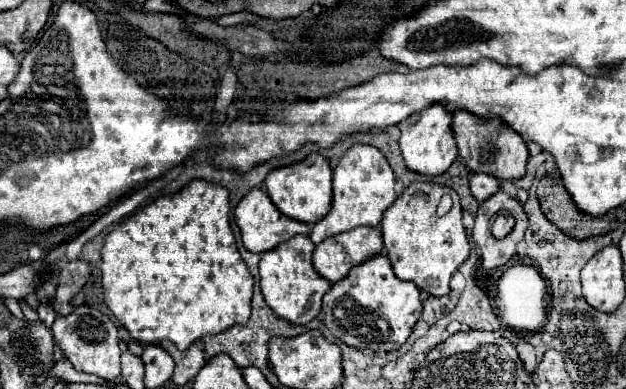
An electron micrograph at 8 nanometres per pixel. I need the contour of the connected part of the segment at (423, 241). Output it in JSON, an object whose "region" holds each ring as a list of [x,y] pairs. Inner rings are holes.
{"region":[[[434,183],[410,185],[388,207],[382,219],[382,237],[396,277],[402,281],[416,283],[418,289],[434,297],[450,293],[450,277],[470,253],[468,235],[462,225],[462,207],[458,195],[454,193],[454,189]],[[444,195],[452,197],[452,209],[444,217],[436,217],[438,201]]]}

